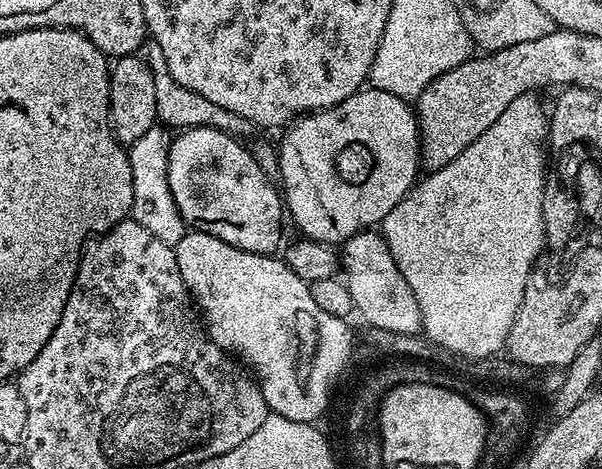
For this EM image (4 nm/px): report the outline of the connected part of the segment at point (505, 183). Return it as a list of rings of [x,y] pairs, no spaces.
[[[529,96],[524,100],[512,102],[500,114],[499,120],[495,120],[495,124],[491,124],[491,128],[487,128],[487,132],[483,132],[467,148],[463,148],[463,152],[459,152],[459,156],[455,156],[455,160],[451,160],[451,164],[426,173],[409,191],[409,195],[403,200],[399,200],[399,204],[395,204],[395,208],[391,208],[391,212],[387,212],[387,216],[379,227],[379,233],[384,238],[395,264],[399,264],[400,272],[403,272],[404,279],[410,284],[411,291],[418,300],[419,312],[422,313],[421,329],[424,337],[451,352],[463,355],[464,358],[492,358],[505,350],[505,341],[511,332],[515,312],[519,312],[519,304],[523,300],[523,288],[527,288],[529,273],[534,266],[538,265],[540,258],[537,257],[540,256],[541,250],[546,249],[543,188],[547,177],[545,154],[547,155],[546,138],[549,132],[549,119],[546,107],[544,110],[537,98],[540,97]]]

